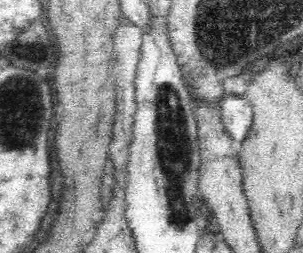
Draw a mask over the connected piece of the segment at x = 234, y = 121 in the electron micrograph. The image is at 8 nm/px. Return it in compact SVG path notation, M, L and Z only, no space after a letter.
M227 95L221 104L221 120L232 141L241 144L253 126L253 107L250 100Z

